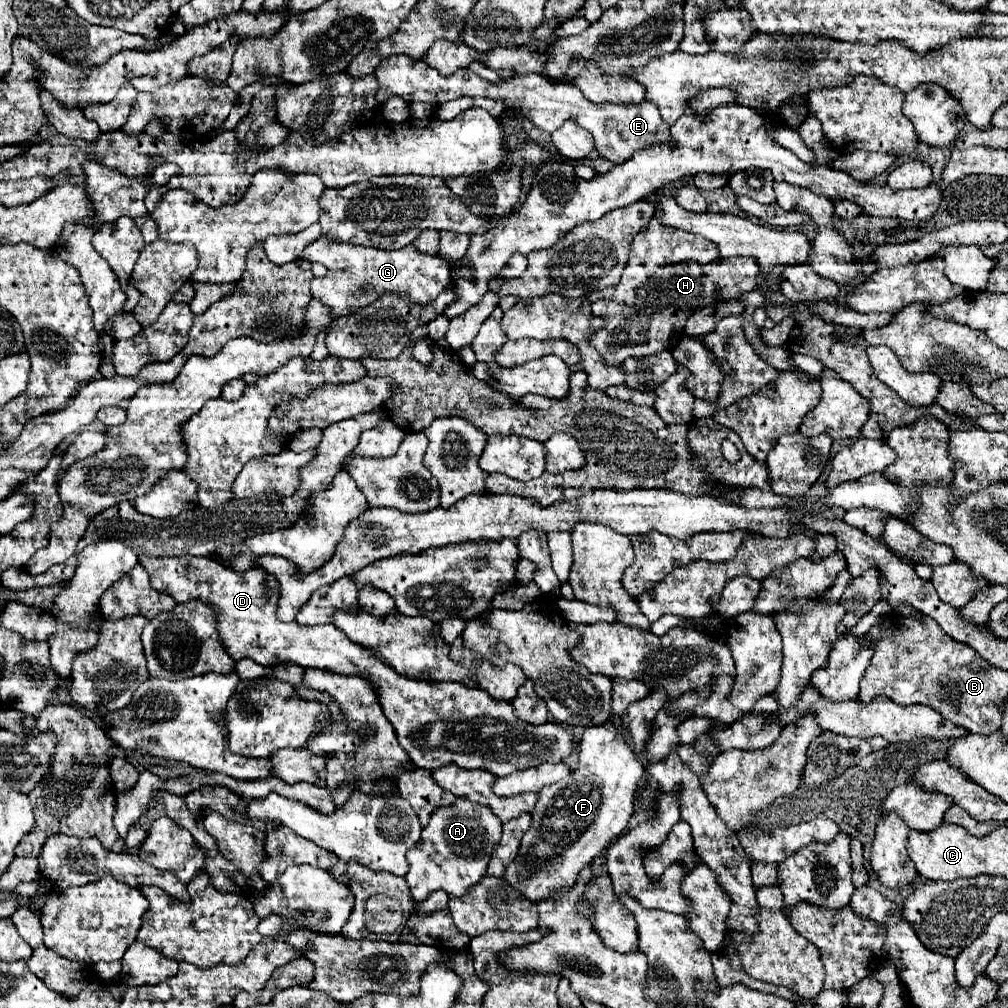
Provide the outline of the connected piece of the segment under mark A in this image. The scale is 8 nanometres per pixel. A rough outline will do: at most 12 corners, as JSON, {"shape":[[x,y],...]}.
{"shape":[[457,799],[411,847],[415,901],[465,895],[487,873],[501,821]]}

